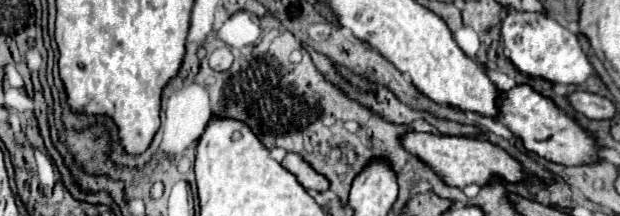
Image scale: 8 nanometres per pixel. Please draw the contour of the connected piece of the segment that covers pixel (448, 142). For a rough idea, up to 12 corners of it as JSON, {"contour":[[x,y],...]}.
{"contour":[[410,130],[400,136],[446,186],[518,180],[494,144]]}

